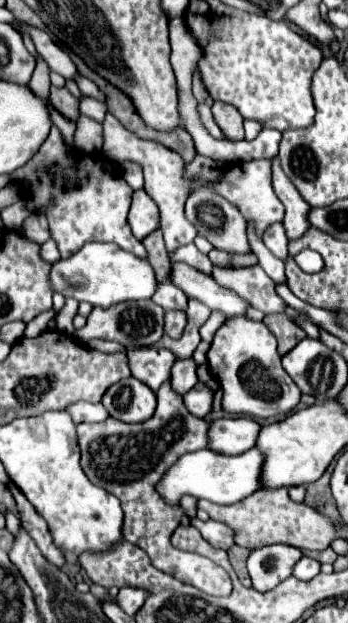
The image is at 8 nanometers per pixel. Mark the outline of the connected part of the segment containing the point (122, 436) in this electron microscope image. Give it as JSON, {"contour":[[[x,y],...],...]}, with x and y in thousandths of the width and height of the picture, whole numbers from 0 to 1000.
{"contour":[[[480,610],[480,616],[463,616],[463,623],[451,626],[451,658],[428,674],[405,681],[359,681],[325,671],[307,671],[284,681],[221,681],[227,716],[239,722],[233,748],[250,767],[273,780],[302,783],[348,803],[348,815],[359,825],[348,851],[353,864],[411,880],[428,889],[434,905],[463,918],[491,921],[497,928],[549,937],[589,953],[658,957],[664,929],[641,912],[598,896],[503,883],[491,876],[491,854],[514,844],[514,835],[532,828],[532,822],[520,812],[497,815],[491,809],[474,809],[474,803],[451,796],[445,783],[451,770],[463,770],[463,761],[474,761],[480,751],[491,751],[520,735],[520,729],[601,719],[595,690],[601,677],[532,658],[526,636],[497,629],[491,610]]]}

